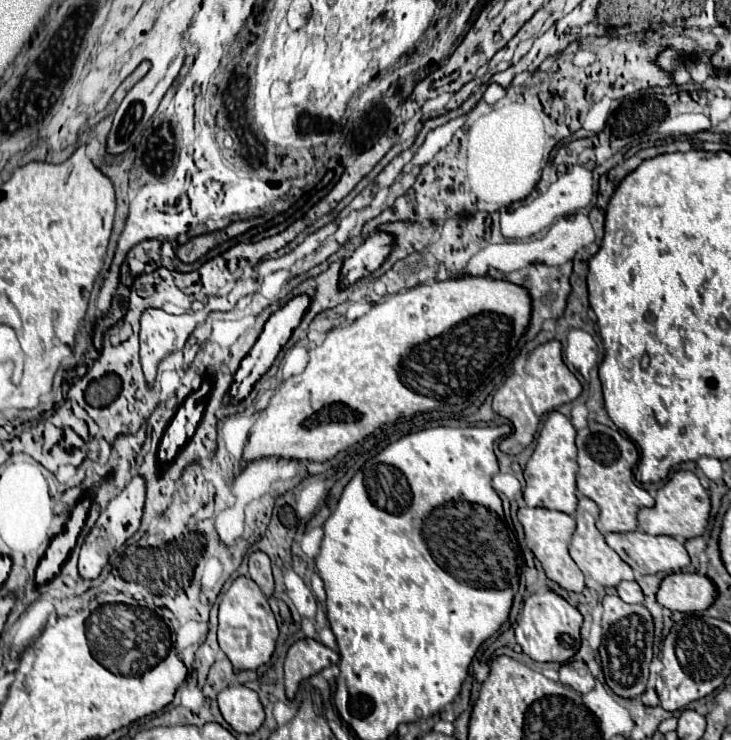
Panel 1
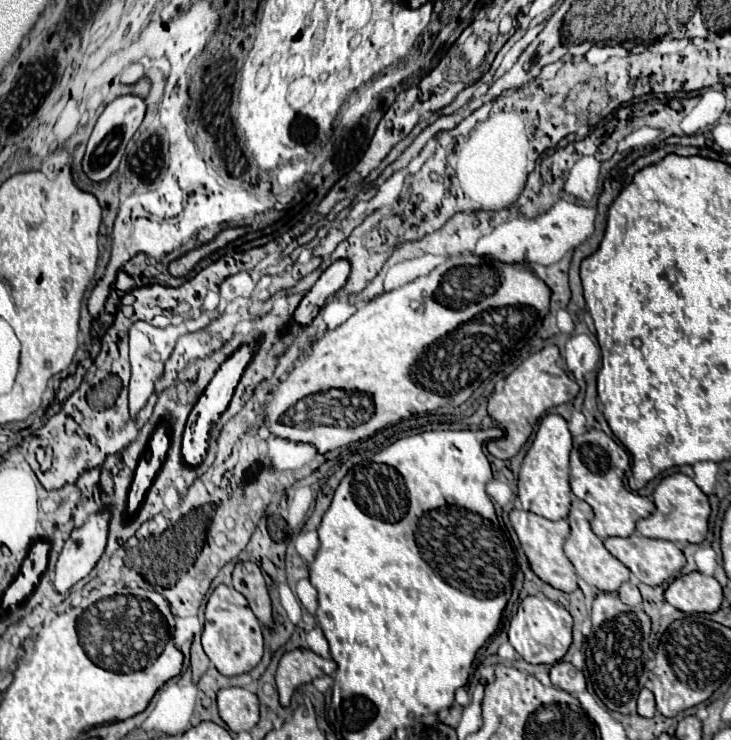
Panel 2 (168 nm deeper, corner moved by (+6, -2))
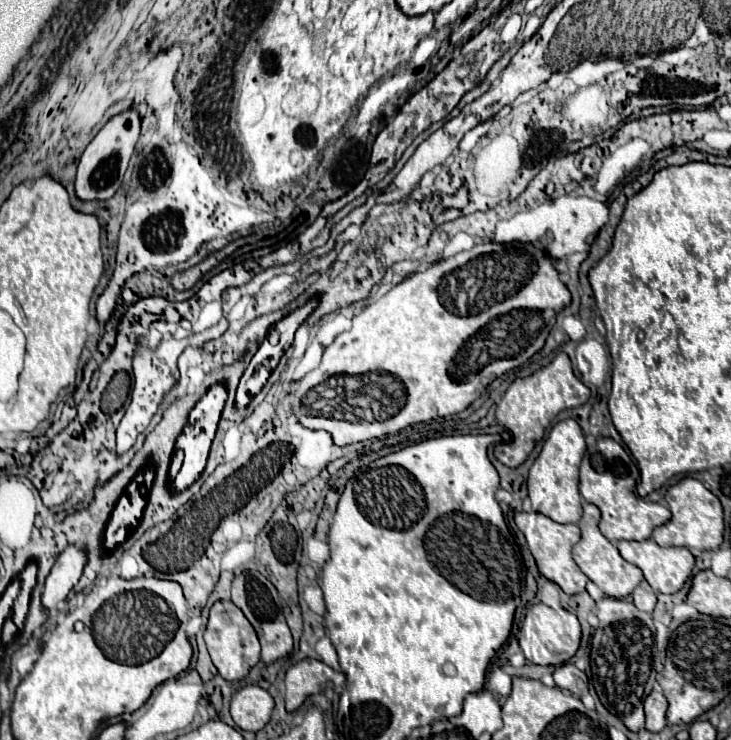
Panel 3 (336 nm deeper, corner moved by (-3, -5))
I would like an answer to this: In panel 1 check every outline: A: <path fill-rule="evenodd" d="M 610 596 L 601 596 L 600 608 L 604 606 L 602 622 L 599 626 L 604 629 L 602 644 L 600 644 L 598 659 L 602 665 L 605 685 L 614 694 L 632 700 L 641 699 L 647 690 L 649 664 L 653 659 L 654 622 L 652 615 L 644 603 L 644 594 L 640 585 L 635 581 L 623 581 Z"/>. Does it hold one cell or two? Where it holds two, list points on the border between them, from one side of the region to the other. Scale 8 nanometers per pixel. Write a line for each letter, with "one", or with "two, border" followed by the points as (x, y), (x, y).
A: two, border (613, 591), (627, 603), (642, 603)

